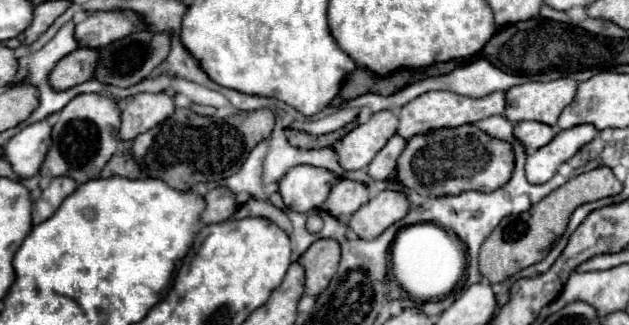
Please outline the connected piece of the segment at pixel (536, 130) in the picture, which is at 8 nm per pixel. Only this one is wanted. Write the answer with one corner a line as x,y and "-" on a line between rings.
518,122
514,126
514,138
524,146
526,152
536,152
556,136
556,130
540,122

